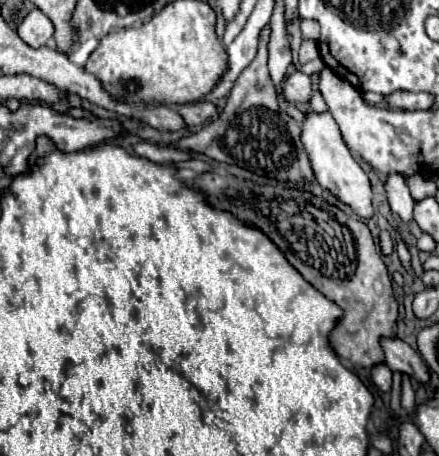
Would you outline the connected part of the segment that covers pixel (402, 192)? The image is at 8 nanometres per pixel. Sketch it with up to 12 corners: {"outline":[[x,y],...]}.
{"outline":[[400,175],[386,181],[388,201],[404,223],[414,219],[414,201]]}

